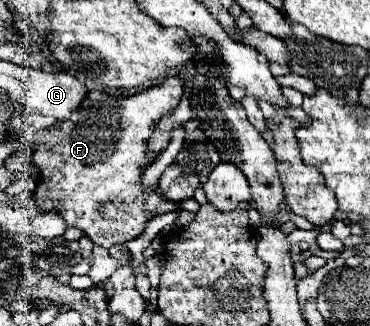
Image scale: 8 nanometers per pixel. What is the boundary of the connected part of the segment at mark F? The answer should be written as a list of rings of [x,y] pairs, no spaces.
[[[174,76],[158,86],[152,86],[132,96],[88,90],[86,98],[80,102],[78,110],[70,114],[68,120],[56,122],[46,130],[36,132],[32,140],[32,148],[34,148],[34,164],[40,170],[40,180],[36,186],[38,206],[42,206],[42,210],[62,210],[62,206],[66,206],[66,212],[62,212],[64,222],[68,226],[80,228],[86,236],[92,238],[96,246],[104,246],[104,248],[138,238],[144,232],[144,226],[150,218],[158,214],[174,212],[178,204],[166,200],[158,184],[146,190],[142,186],[142,174],[152,162],[156,162],[156,156],[150,154],[148,150],[148,140],[156,124],[178,108],[184,96],[184,88],[186,88],[184,80],[180,76]]]

